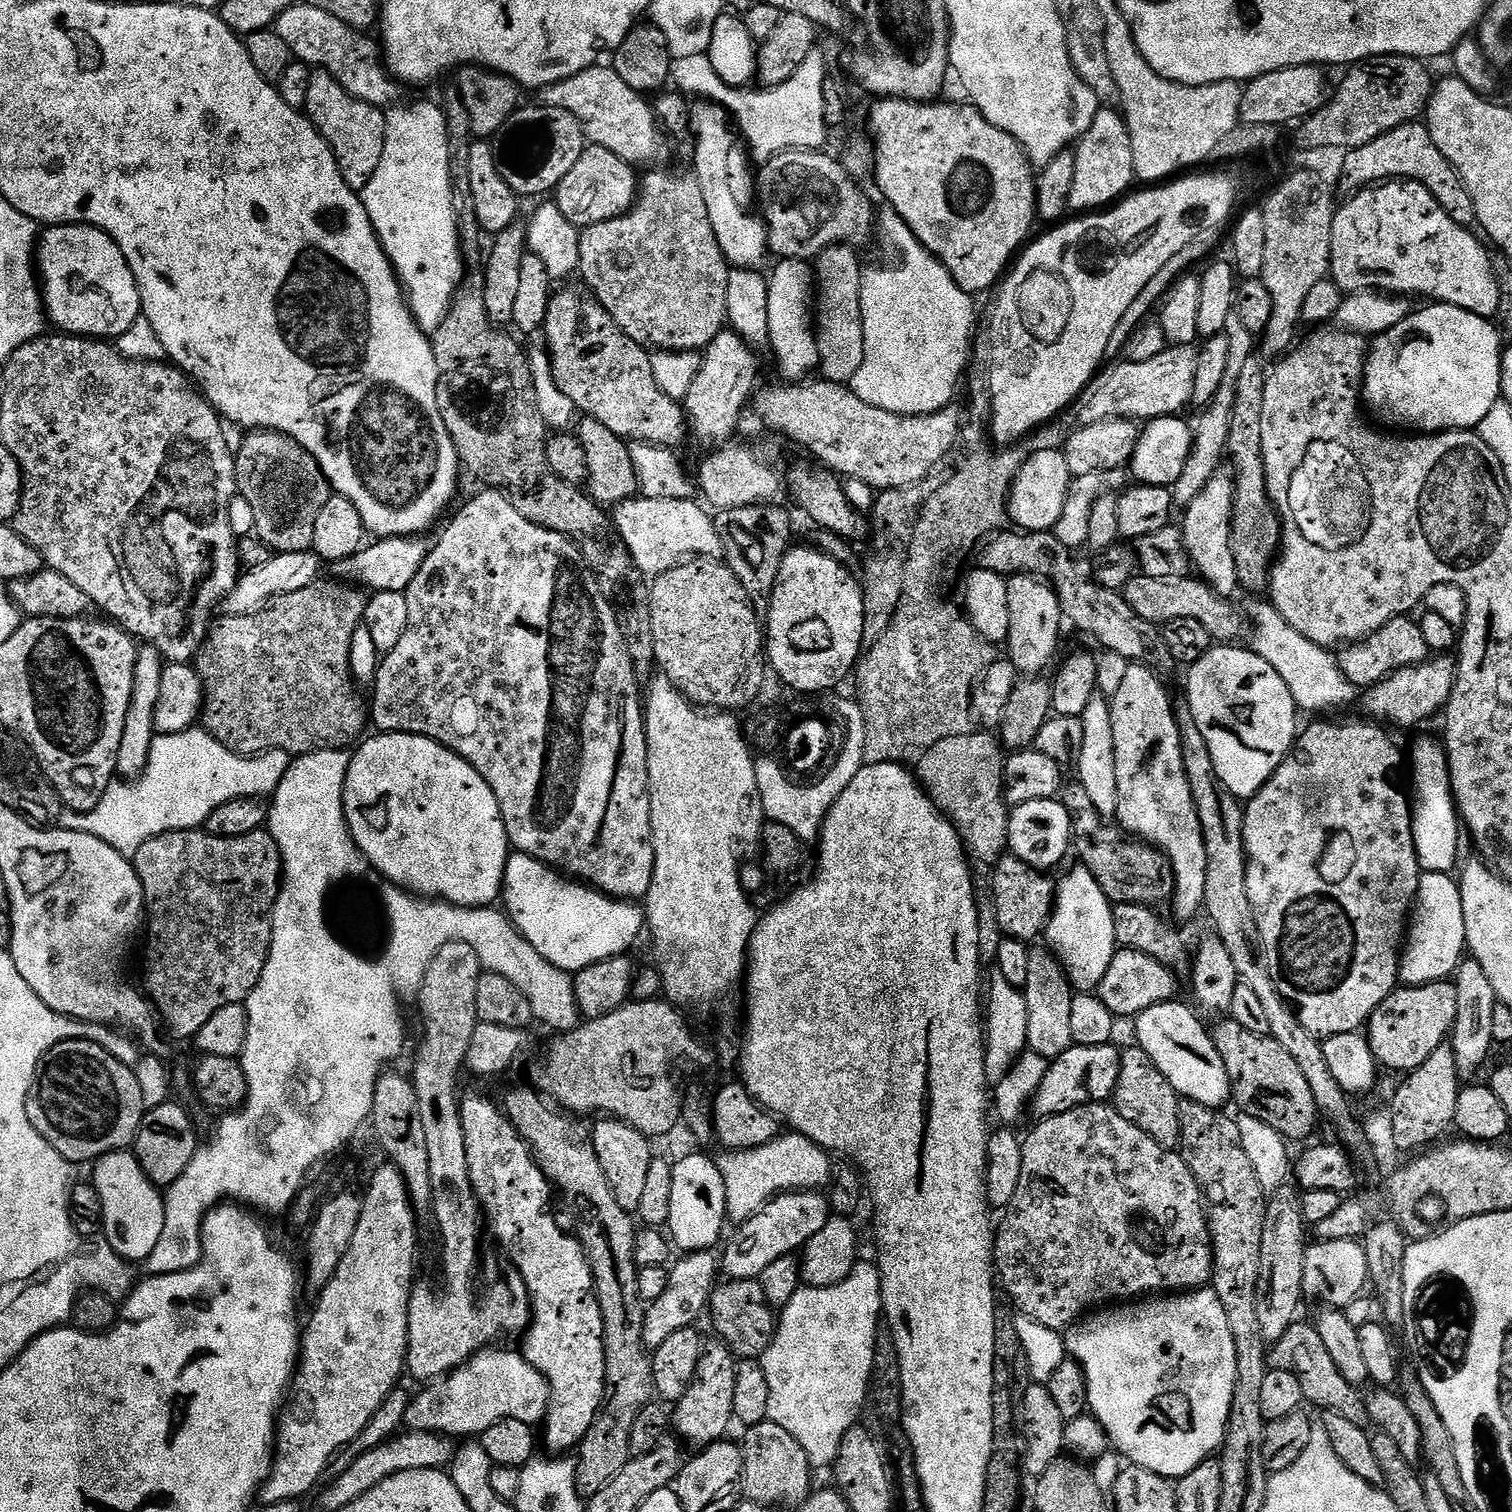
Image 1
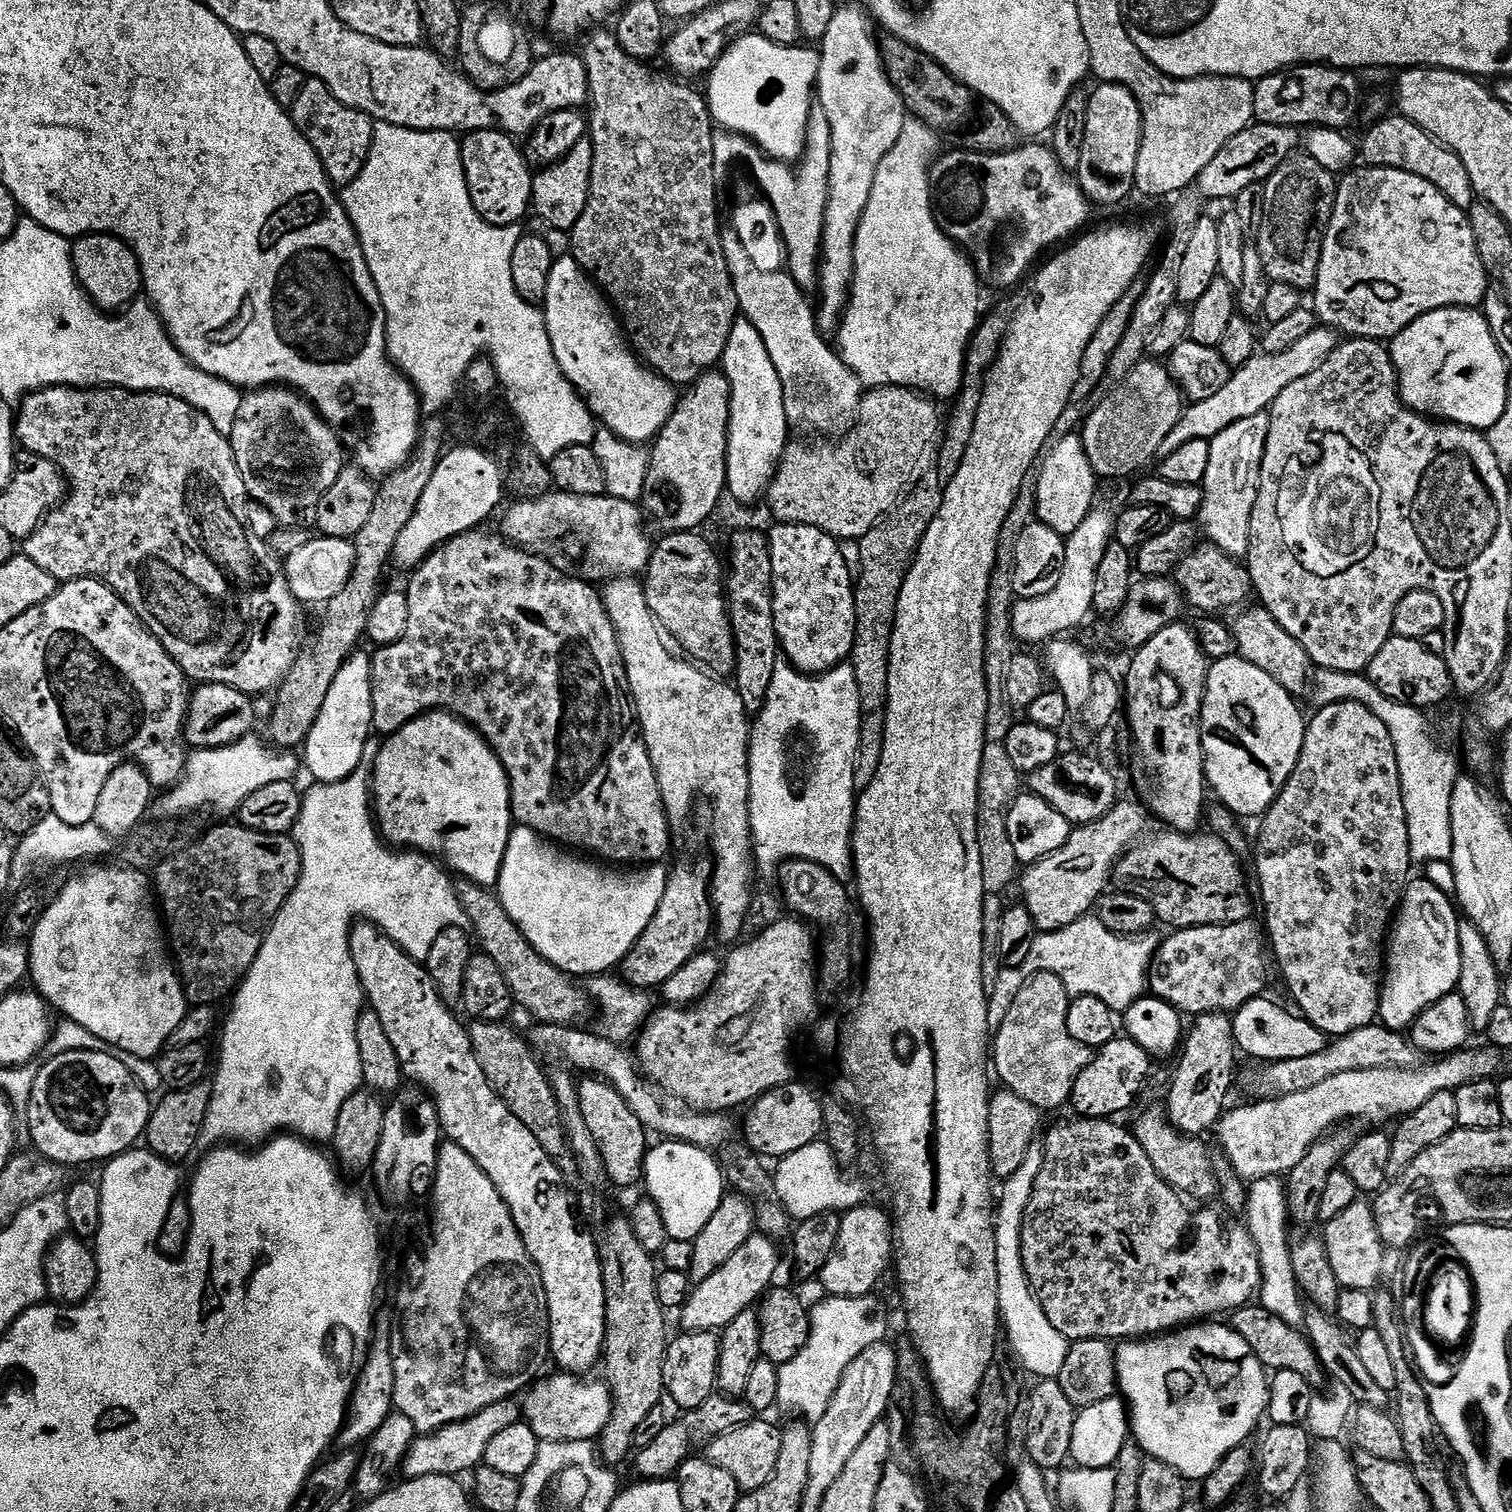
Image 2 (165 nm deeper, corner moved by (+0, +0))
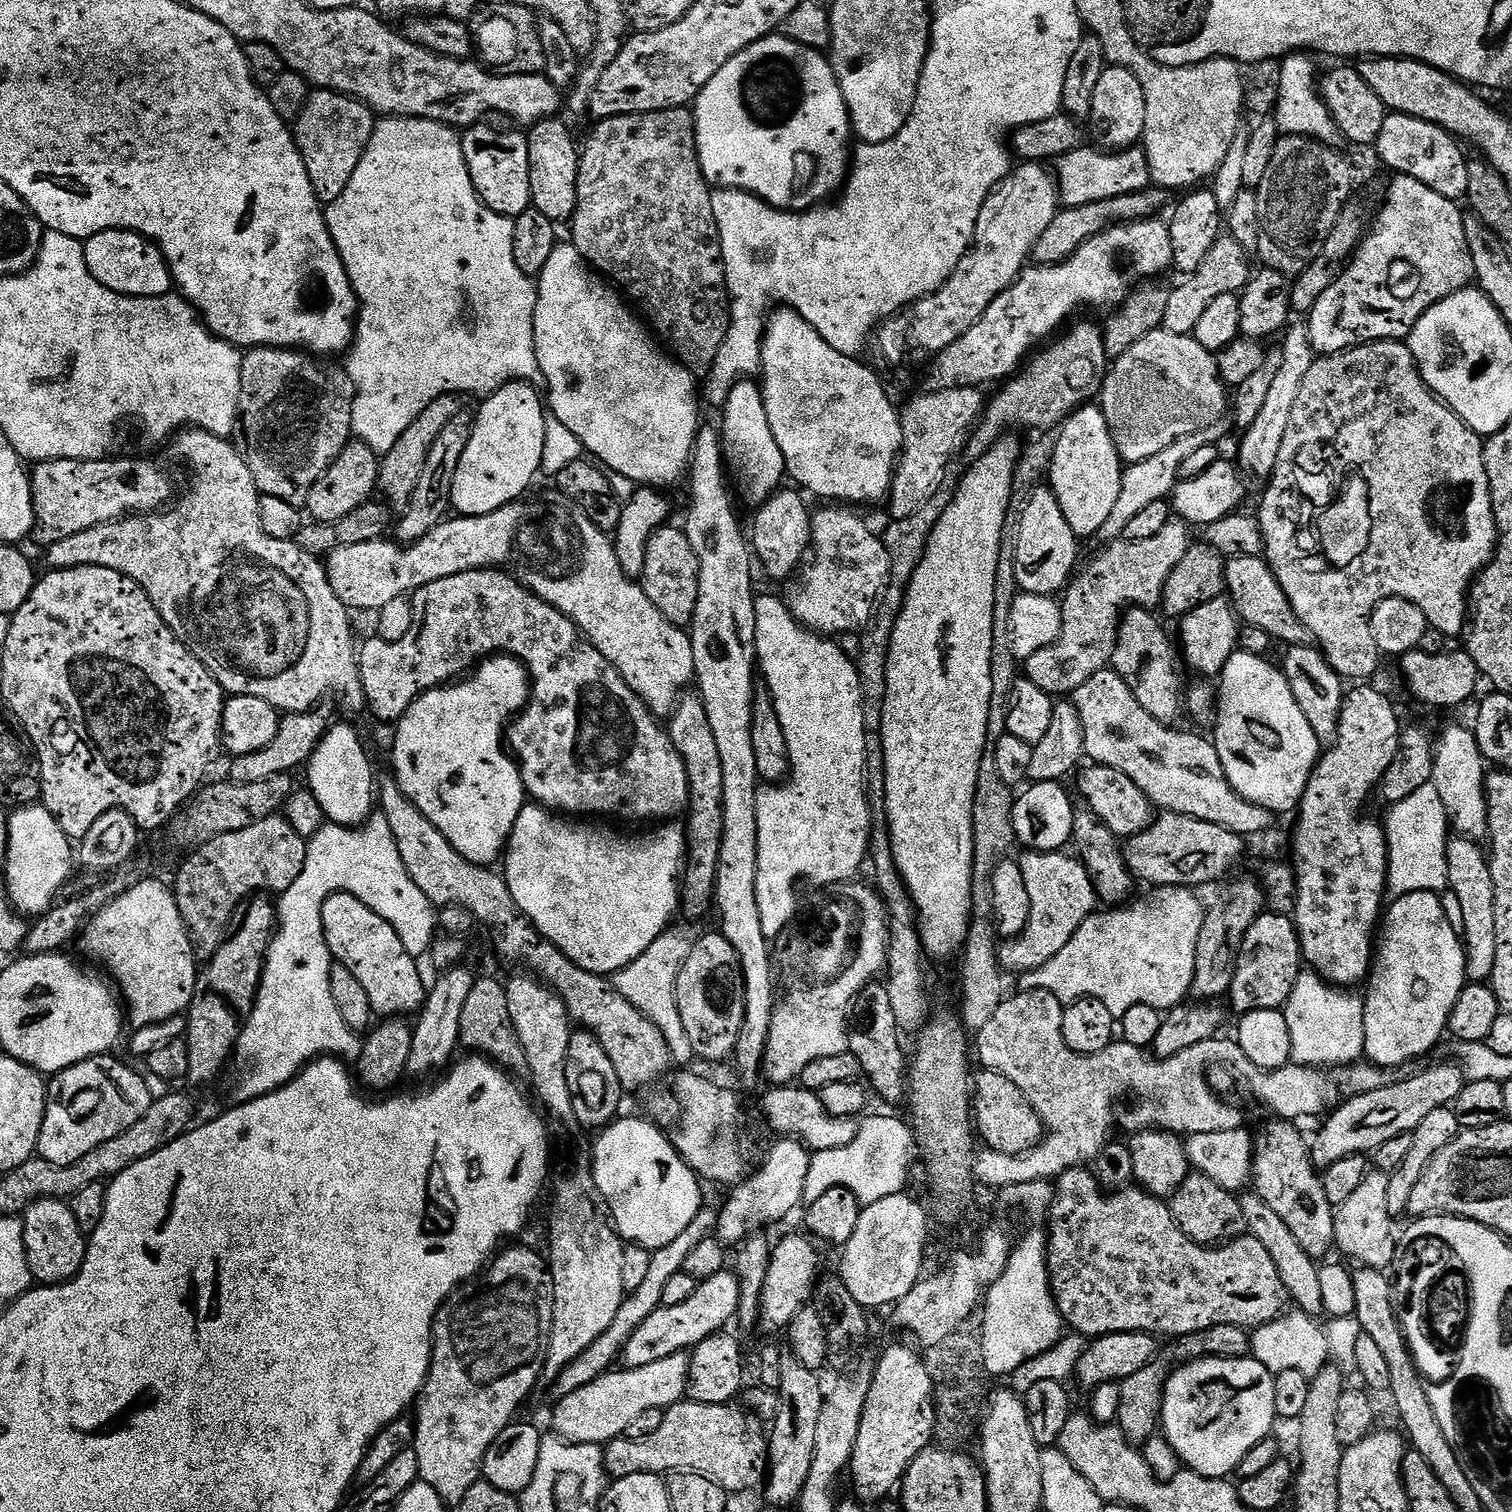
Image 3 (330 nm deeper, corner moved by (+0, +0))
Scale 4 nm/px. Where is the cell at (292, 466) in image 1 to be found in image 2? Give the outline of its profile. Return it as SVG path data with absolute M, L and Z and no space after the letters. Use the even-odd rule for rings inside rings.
M258 388L241 399L230 439L249 497L255 503L266 506L266 510L274 514L279 527L311 529L318 518L318 502L322 502L322 494L326 494L326 490L338 482L338 474L342 474L346 467L346 449L341 437L323 420L320 411L295 388Z

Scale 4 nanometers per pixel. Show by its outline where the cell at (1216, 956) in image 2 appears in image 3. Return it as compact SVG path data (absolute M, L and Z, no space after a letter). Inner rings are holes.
M1263 911L1250 926L1237 954L1233 982L1226 995L1236 1014L1258 1010L1283 1009L1302 971L1300 939L1292 916Z

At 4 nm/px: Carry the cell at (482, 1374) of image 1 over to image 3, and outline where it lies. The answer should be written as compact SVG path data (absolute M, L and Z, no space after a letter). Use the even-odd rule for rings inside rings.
M682 1352L662 1358L662 1362L650 1362L650 1366L609 1370L599 1376L590 1386L574 1390L574 1394L559 1397L555 1401L556 1409L552 1412L552 1424L555 1435L569 1444L599 1444L623 1437L630 1422L638 1418L645 1410L663 1408L685 1399L688 1390L689 1357Z

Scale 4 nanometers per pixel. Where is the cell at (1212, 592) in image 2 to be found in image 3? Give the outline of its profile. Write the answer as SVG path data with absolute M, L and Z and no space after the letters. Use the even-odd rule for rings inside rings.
M1263 556L1254 558L1234 558L1224 565L1224 586L1227 599L1232 601L1232 611L1244 624L1262 626L1273 641L1293 644L1308 644L1310 637L1306 626L1294 614L1294 606L1290 606L1290 598L1286 598L1286 590L1278 586L1278 578L1272 573L1272 568Z

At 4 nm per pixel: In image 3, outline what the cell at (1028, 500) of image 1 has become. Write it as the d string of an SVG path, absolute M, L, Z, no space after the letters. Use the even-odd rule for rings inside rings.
M1083 406L1068 417L1061 427L1061 438L1050 469L1050 487L1058 498L1058 506L1062 506L1062 514L1066 514L1066 522L1070 522L1070 530L1078 538L1084 536L1099 537L1102 526L1106 526L1106 518L1114 511L1118 503L1118 494L1122 494L1122 480L1125 465L1122 463L1118 450L1114 446L1114 438L1106 424L1104 412L1099 406Z

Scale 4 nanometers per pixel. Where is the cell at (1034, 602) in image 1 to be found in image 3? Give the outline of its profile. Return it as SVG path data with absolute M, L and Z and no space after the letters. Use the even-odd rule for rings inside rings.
M1037 487L1024 513L1020 516L1020 525L1016 528L1016 587L1020 592L1029 592L1039 596L1055 597L1065 591L1066 585L1073 579L1077 571L1076 544L1078 537L1070 530L1070 522L1066 522L1066 514L1062 514L1062 506L1058 506L1058 498L1051 487Z

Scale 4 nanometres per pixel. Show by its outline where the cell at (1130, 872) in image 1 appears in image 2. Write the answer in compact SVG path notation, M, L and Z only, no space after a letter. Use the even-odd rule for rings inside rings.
M1163 831L1153 840L1145 839L1129 848L1116 863L1114 884L1119 891L1150 902L1157 921L1161 925L1169 924L1172 930L1253 919L1254 892L1248 889L1241 857L1221 836Z

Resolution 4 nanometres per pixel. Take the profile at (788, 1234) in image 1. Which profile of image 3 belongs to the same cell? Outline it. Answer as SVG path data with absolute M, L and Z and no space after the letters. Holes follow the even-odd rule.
M735 1271L719 1272L709 1280L701 1280L696 1285L693 1297L678 1306L661 1306L642 1322L634 1332L634 1338L626 1342L619 1363L624 1368L650 1366L650 1362L662 1362L662 1358L675 1352L687 1353L716 1332L725 1331L731 1320L737 1319L740 1310L740 1277Z

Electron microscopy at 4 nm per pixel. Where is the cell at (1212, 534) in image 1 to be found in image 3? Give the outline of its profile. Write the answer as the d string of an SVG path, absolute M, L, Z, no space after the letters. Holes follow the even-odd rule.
M1307 323L1294 324L1283 333L1284 345L1279 345L1278 348L1282 354L1282 366L1278 366L1278 374L1274 377L1266 398L1266 406L1262 406L1258 418L1254 418L1254 426L1243 429L1241 435L1244 437L1240 440L1239 467L1245 473L1253 472L1261 482L1271 477L1278 462L1278 450L1282 450L1282 438L1286 438L1286 426L1290 426L1290 413L1294 411L1298 390L1302 390L1302 378L1306 378L1306 370L1310 370L1314 359L1312 343L1308 341Z

